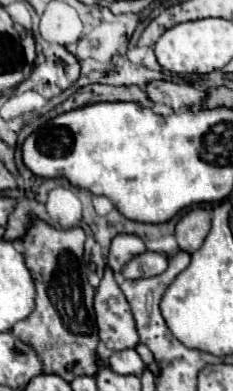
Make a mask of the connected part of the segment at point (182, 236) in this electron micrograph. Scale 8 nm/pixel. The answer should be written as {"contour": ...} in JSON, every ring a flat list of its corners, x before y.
{"contour":[[201,207,191,209,189,213,185,213,181,217,181,221,175,227,175,237,177,237,179,249,183,249,187,253,197,251,203,245,209,229,211,229,209,213]]}

